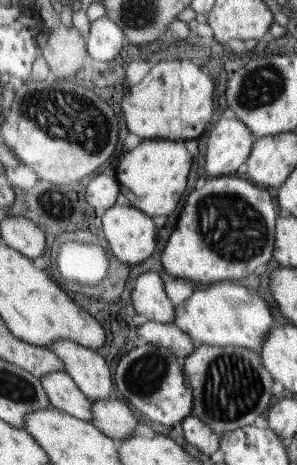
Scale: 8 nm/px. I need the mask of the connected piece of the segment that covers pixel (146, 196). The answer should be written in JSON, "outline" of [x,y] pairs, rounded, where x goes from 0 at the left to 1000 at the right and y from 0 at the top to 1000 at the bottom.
{"outline":[[[478,303],[391,351],[404,415],[492,462],[586,462],[640,411],[640,368],[653,368],[653,333],[613,303]]]}

